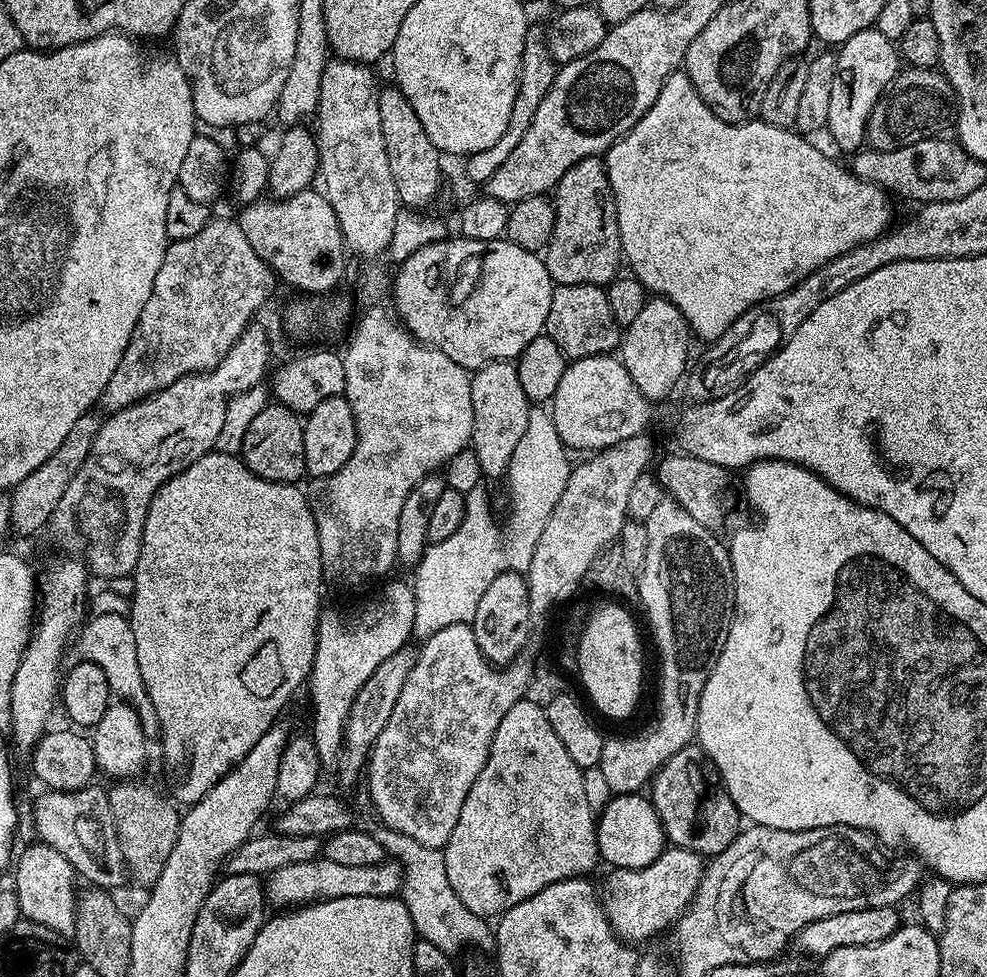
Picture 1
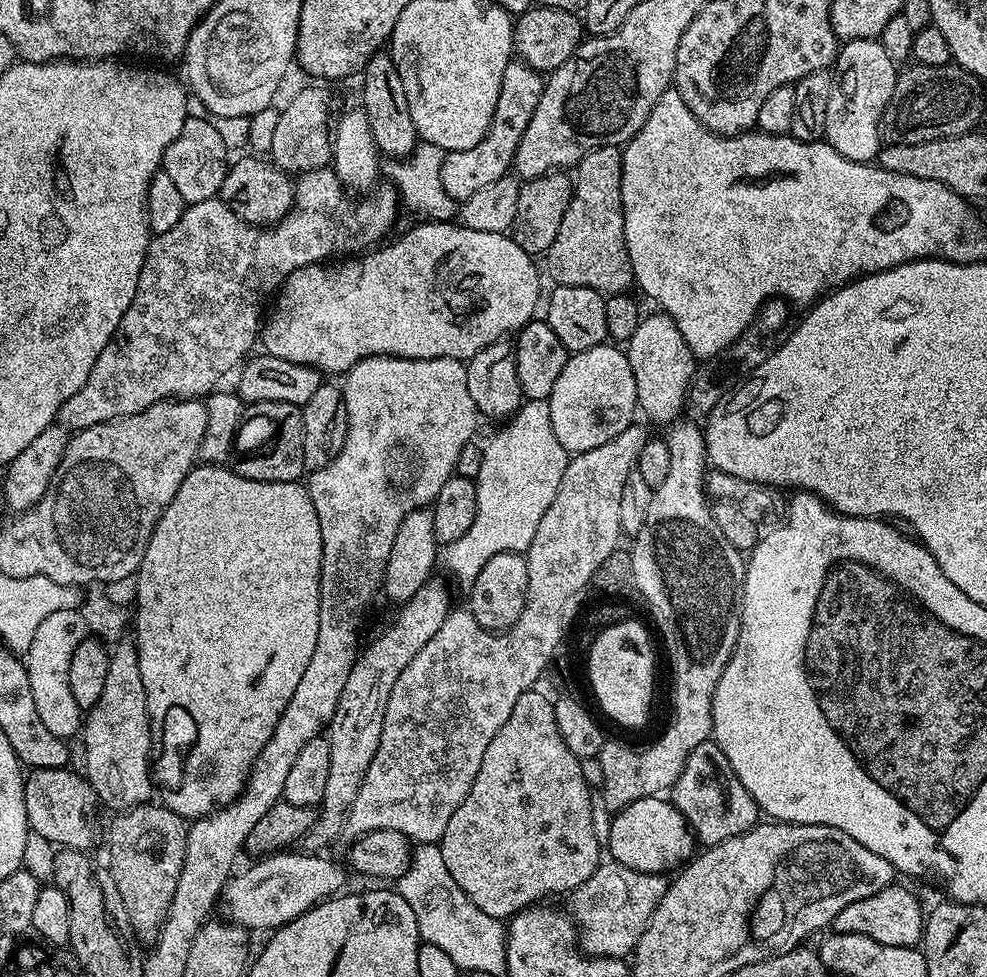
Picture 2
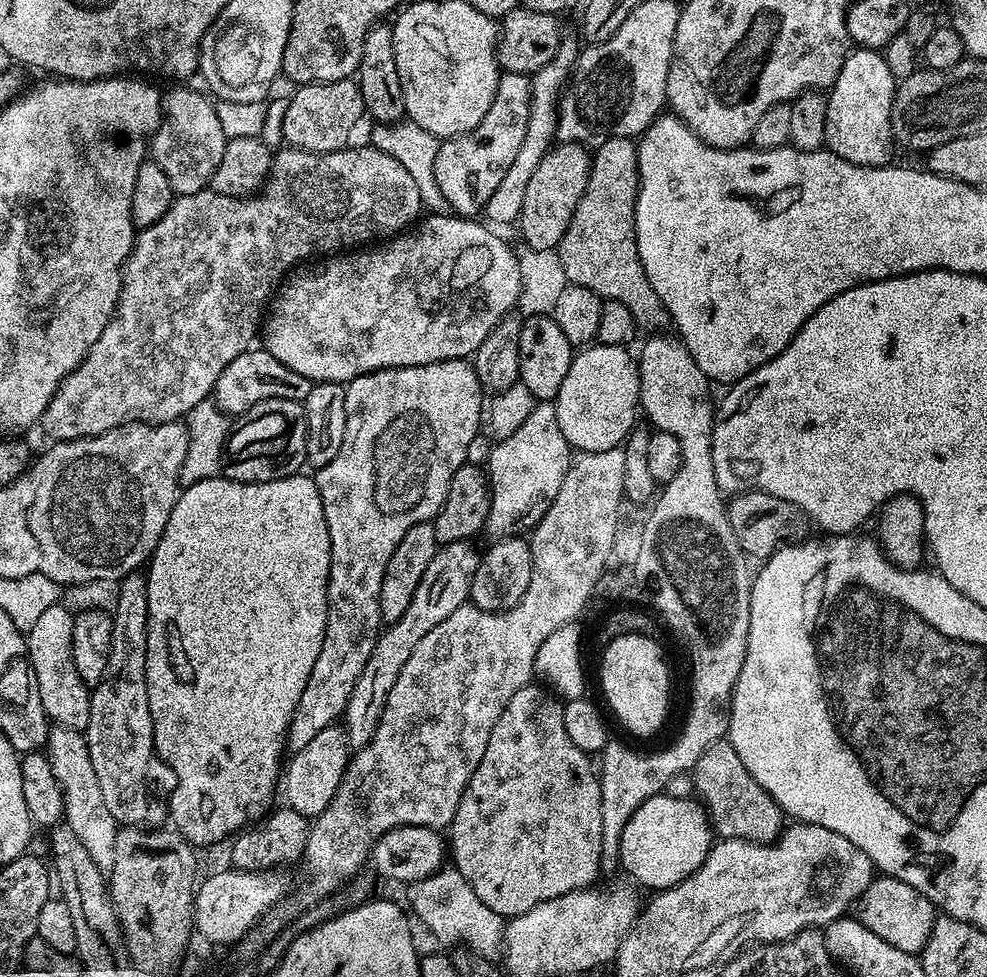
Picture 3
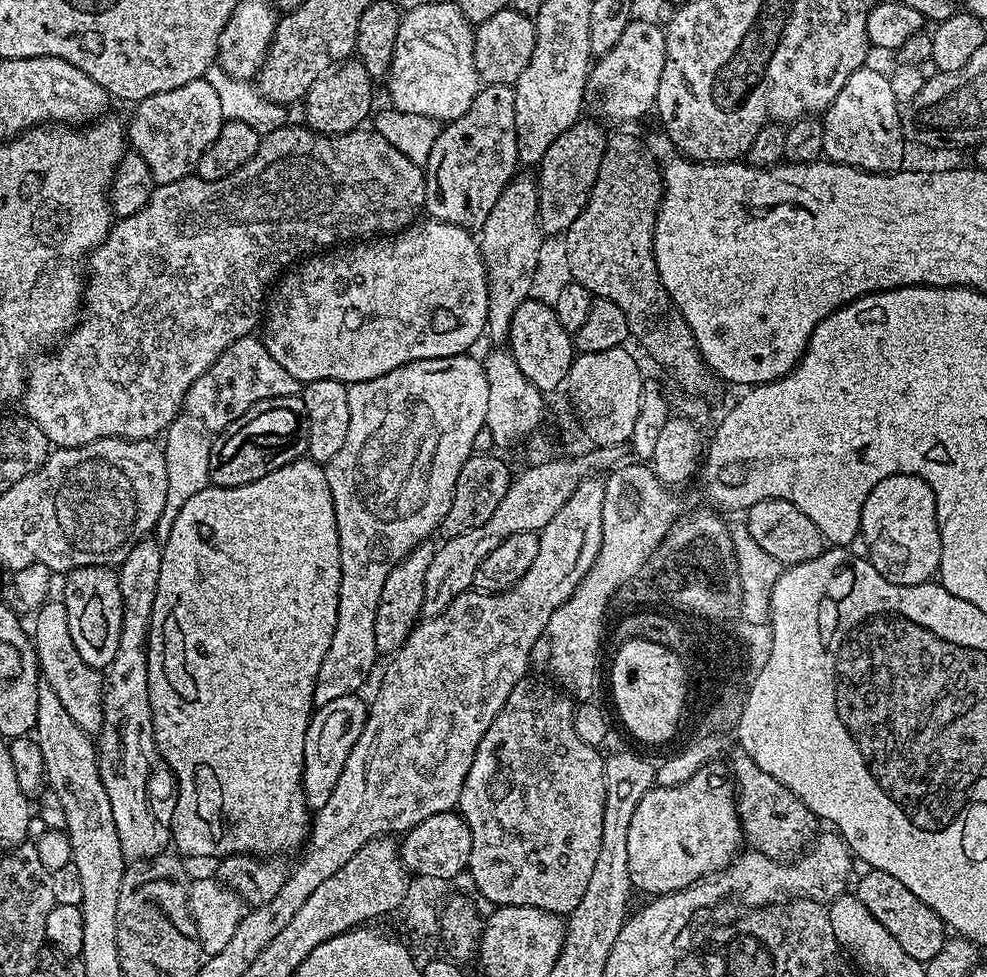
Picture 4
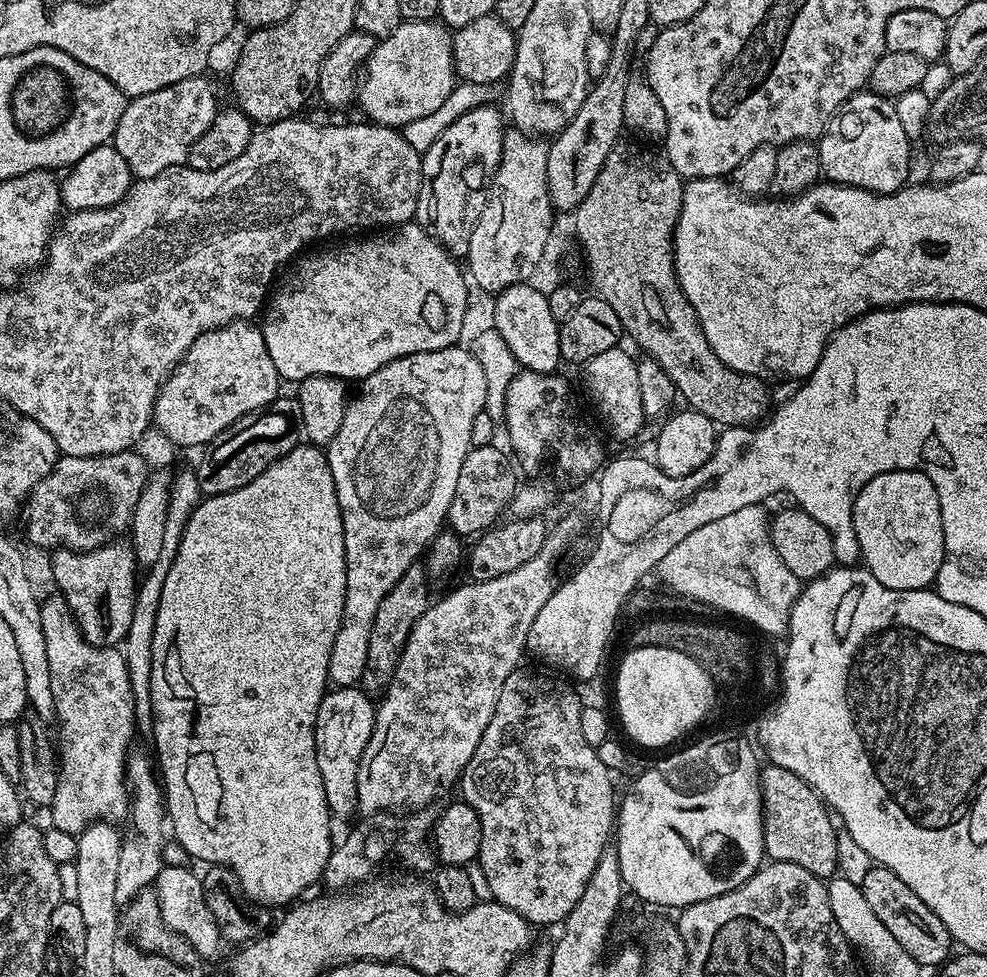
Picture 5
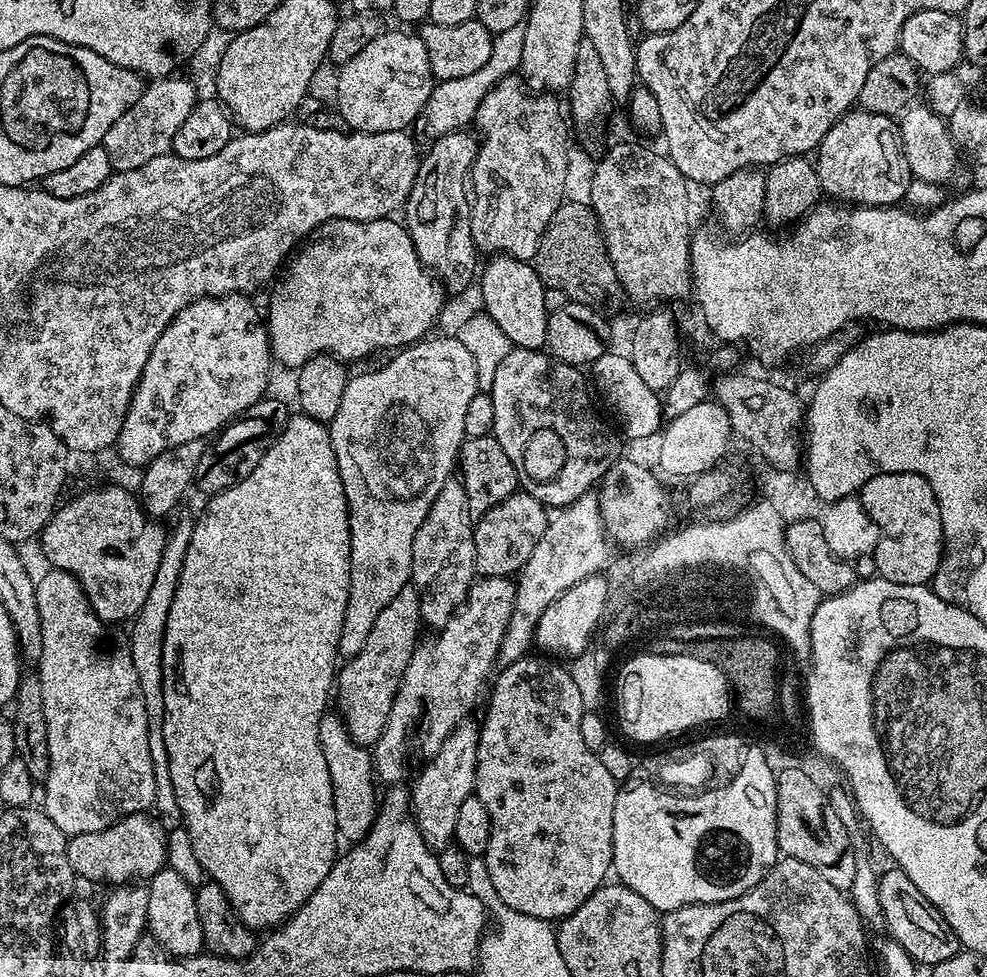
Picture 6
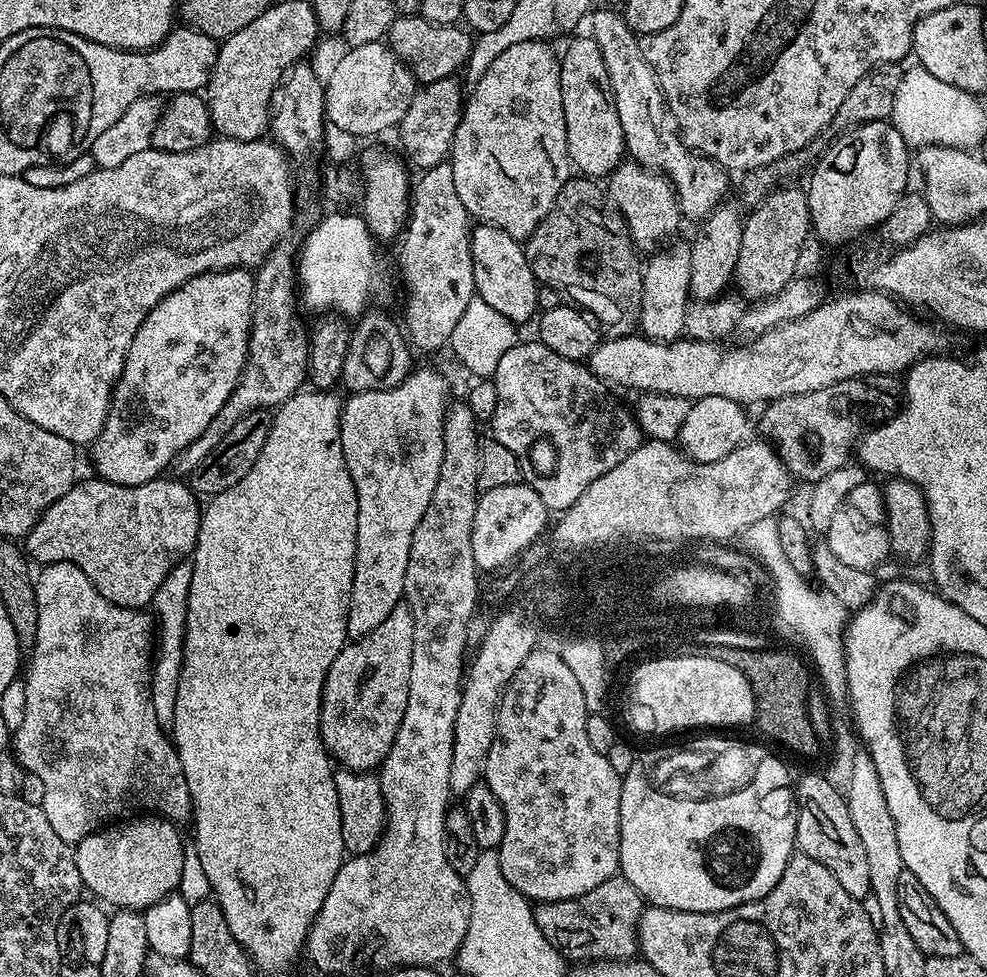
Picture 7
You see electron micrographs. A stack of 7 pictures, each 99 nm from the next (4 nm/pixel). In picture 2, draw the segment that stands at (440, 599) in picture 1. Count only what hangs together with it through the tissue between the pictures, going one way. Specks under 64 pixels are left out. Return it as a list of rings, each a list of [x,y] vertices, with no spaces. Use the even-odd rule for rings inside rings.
[[[525,399],[504,426],[497,436],[490,437],[488,444],[483,445],[482,468],[475,478],[478,510],[474,514],[474,526],[470,526],[470,530],[466,530],[466,534],[462,534],[458,542],[447,545],[442,552],[442,564],[464,586],[472,585],[478,578],[478,570],[482,570],[482,566],[486,566],[486,562],[490,562],[494,554],[527,553],[534,538],[534,530],[538,530],[538,522],[542,522],[542,514],[546,514],[550,502],[554,502],[554,494],[558,494],[562,474],[566,474],[570,459],[570,453],[562,446],[562,442],[558,442],[558,434],[554,434],[547,400]]]

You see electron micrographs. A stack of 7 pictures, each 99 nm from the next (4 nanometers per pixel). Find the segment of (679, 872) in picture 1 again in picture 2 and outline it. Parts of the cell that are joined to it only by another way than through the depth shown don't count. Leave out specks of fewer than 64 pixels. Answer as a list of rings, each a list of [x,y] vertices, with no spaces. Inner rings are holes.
[[[602,862],[570,893],[570,915],[578,929],[578,944],[590,956],[631,957],[669,881],[654,872],[635,872],[615,862]]]

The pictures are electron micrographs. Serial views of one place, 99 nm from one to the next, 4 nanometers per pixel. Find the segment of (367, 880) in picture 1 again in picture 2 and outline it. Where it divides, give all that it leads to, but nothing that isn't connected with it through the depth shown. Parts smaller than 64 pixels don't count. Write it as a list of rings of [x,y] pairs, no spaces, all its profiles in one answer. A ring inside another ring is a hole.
[[[285,850],[257,859],[252,862],[256,864],[250,865],[245,872],[237,871],[225,884],[222,891],[222,906],[224,902],[224,912],[228,915],[225,917],[245,930],[275,930],[306,914],[343,889],[340,888],[344,884],[343,870],[326,857],[303,850]]]

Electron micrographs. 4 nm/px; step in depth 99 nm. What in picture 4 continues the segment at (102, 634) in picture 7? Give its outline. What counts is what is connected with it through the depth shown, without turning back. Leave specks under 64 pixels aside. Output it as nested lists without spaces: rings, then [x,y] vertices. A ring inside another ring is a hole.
[[[49,599],[35,609],[34,616],[36,616],[34,647],[36,661],[40,663],[43,683],[54,686],[54,690],[60,696],[65,698],[73,696],[76,700],[85,700],[86,703],[95,705],[102,692],[102,680],[97,669],[82,662],[82,654],[78,654],[74,646],[74,638],[70,638],[70,626],[66,618],[66,606],[63,599]]]

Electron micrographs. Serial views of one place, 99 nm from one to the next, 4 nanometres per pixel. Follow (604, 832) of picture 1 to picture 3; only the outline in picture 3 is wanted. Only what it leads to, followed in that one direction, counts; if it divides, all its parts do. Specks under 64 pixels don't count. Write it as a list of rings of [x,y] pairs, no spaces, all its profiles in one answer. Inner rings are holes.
[[[661,794],[642,802],[642,806],[634,810],[630,822],[626,822],[626,830],[622,830],[620,868],[628,871],[637,885],[645,884],[651,890],[672,888],[690,874],[694,874],[694,870],[698,870],[698,866],[702,866],[702,862],[708,857],[708,851],[714,843],[714,829],[707,811],[695,799],[683,800],[680,796],[668,795]]]

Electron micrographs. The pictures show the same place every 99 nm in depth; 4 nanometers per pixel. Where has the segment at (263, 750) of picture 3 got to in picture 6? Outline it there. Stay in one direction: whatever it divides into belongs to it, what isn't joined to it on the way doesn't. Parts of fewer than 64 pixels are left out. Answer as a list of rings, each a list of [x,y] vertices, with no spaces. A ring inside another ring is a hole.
[[[292,414],[288,417],[288,425],[284,433],[276,439],[274,446],[266,450],[262,462],[254,466],[254,470],[242,482],[230,486],[225,492],[217,492],[211,497],[212,500],[204,508],[204,513],[198,516],[194,526],[194,534],[190,538],[190,550],[186,550],[186,558],[182,562],[182,578],[178,578],[178,590],[174,594],[174,602],[170,605],[170,618],[166,618],[166,638],[164,639],[165,661],[176,660],[176,669],[171,669],[170,674],[164,678],[164,752],[168,755],[168,780],[172,783],[172,792],[176,795],[176,804],[180,807],[182,827],[190,834],[190,842],[194,846],[194,854],[198,854],[198,862],[202,862],[205,873],[210,877],[211,883],[217,884],[226,894],[230,906],[238,914],[238,918],[247,928],[253,930],[272,930],[283,925],[284,921],[299,910],[308,901],[310,894],[322,886],[322,878],[330,874],[330,870],[336,864],[338,851],[336,852],[336,819],[334,818],[334,790],[330,786],[330,770],[326,770],[326,757],[322,754],[320,745],[320,720],[324,716],[330,704],[330,697],[334,692],[334,685],[338,675],[338,638],[342,638],[342,622],[346,618],[346,606],[350,598],[350,526],[348,525],[348,503],[346,502],[346,490],[342,486],[342,478],[338,474],[338,462],[334,458],[334,446],[330,442],[330,434],[327,427],[313,416],[303,414]]]

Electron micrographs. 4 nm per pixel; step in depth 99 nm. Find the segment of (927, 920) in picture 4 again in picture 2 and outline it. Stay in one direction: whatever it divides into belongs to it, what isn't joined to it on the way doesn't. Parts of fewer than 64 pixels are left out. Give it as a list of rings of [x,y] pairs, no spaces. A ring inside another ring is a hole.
[[[893,882],[878,890],[878,894],[870,894],[870,898],[858,898],[858,902],[850,902],[850,906],[838,910],[830,928],[832,932],[874,938],[874,942],[882,942],[882,946],[915,948],[921,943],[925,919],[926,908],[920,905],[919,898],[910,889],[903,888],[900,882]]]

